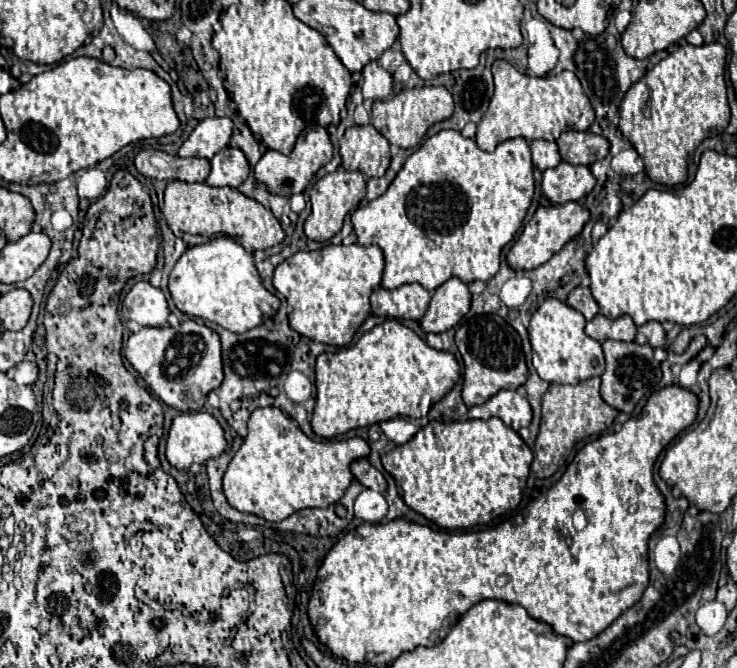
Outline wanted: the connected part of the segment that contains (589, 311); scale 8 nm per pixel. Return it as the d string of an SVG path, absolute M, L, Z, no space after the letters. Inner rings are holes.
M586 286L574 288L574 290L568 294L568 304L570 304L574 310L582 312L586 320L592 320L592 318L598 314L598 304L596 304L590 288L586 288Z

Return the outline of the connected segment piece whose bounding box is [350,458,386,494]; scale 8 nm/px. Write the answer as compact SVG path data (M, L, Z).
M366 458L356 460L350 468L352 468L354 478L356 478L360 484L364 484L366 488L374 488L374 490L380 492L380 494L386 492L386 478L384 478Z

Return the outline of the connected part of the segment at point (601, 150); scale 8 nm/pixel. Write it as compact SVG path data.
M578 130L562 132L556 144L562 160L584 166L590 166L592 162L606 158L610 150L610 142L604 136L596 136L592 132L578 132Z

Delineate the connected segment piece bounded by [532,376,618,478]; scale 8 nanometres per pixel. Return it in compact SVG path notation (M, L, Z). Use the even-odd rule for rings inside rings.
M598 376L588 378L576 386L550 384L546 394L542 396L542 424L540 424L540 434L536 438L534 462L532 462L534 476L536 478L552 476L558 468L562 468L566 464L566 458L572 452L572 448L576 446L576 442L610 428L616 414L618 414L618 410L610 408L600 396L600 378Z

